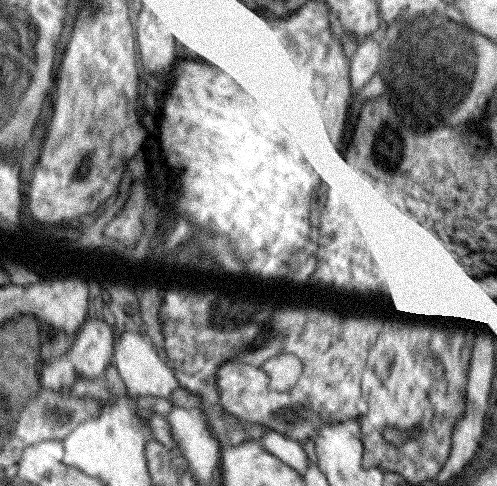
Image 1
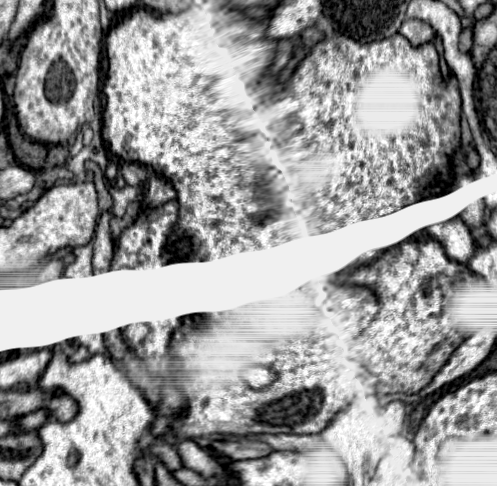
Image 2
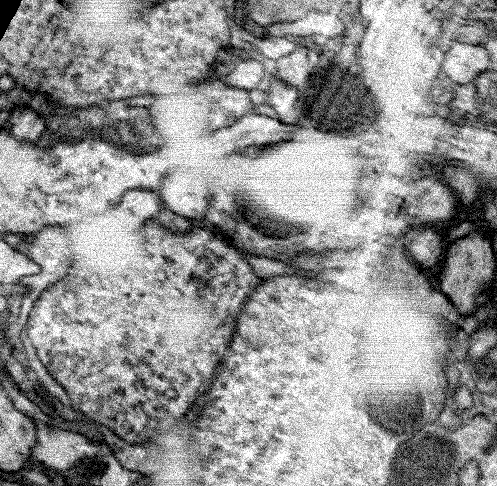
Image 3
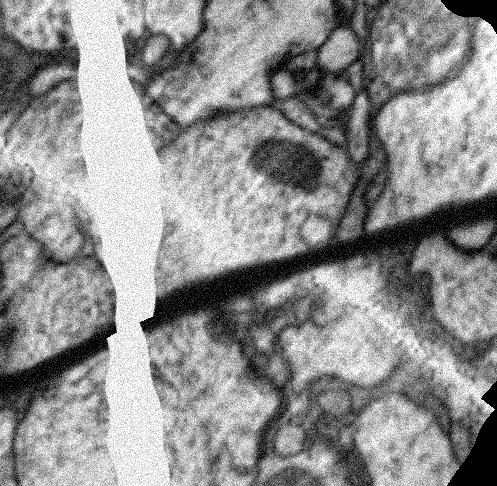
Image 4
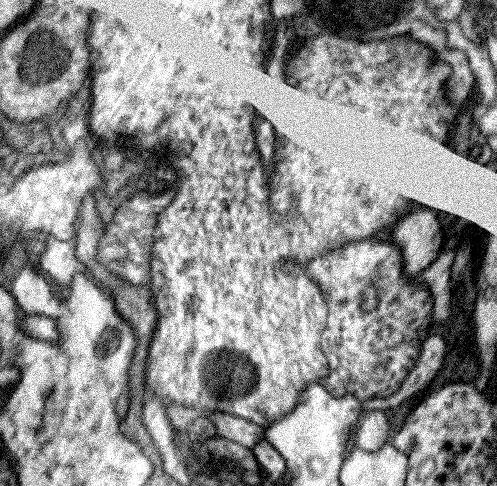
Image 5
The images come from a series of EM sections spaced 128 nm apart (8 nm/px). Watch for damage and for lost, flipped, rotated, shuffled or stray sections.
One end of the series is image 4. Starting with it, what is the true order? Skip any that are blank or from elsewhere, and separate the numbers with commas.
4, 5, 2, 1, 3

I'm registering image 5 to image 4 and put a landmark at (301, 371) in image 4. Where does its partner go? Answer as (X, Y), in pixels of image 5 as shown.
(85, 165)

